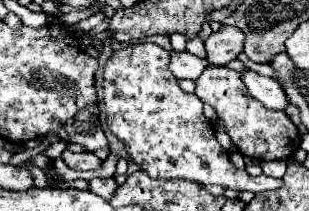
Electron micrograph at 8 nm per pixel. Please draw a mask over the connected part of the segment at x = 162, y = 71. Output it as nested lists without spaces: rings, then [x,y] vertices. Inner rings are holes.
[[[137,42],[113,52],[105,68],[103,94],[111,132],[125,142],[131,160],[151,178],[185,178],[205,186],[219,184],[225,190],[247,190],[253,194],[275,190],[283,184],[283,180],[265,174],[253,178],[231,164],[229,152],[215,140],[213,126],[203,116],[203,102],[179,88],[177,78],[169,70],[169,52],[161,46]]]

